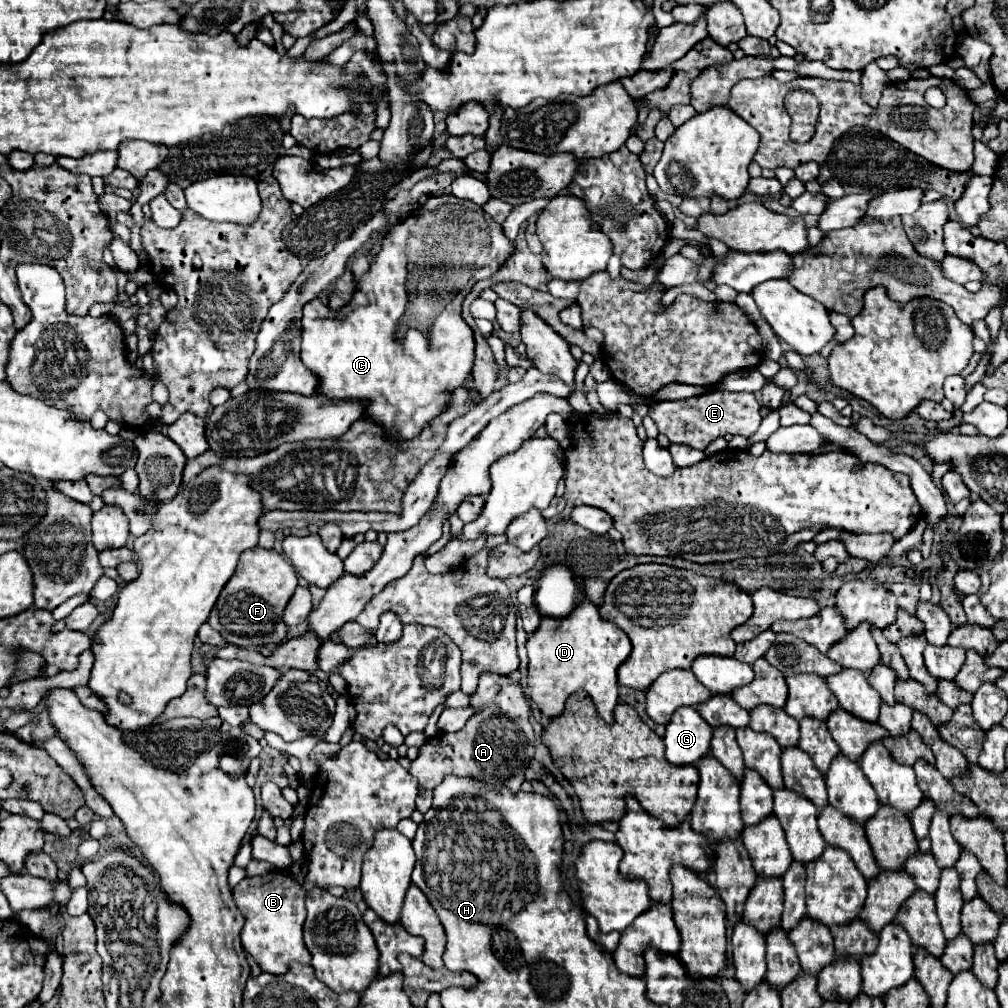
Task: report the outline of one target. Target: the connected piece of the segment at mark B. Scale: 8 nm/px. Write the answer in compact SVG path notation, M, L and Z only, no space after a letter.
M272 870L264 876L244 878L238 886L234 886L234 900L246 918L240 934L242 946L264 972L284 974L292 960L310 964L312 956L302 940L302 926L306 920L306 888L302 884L296 884L296 880L292 880L286 872Z

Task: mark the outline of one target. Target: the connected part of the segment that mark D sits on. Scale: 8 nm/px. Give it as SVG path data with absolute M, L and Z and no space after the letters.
M584 598L574 612L570 612L570 616L558 620L558 618L550 618L546 616L538 630L528 638L526 642L528 646L528 688L530 688L530 698L532 702L540 708L540 712L548 718L556 718L562 714L564 704L568 700L570 694L574 694L576 690L588 690L588 694L592 696L596 710L600 714L600 718L606 724L614 722L614 706L618 704L618 678L616 678L616 670L618 666L630 656L632 652L632 644L626 636L626 632L622 628L618 628L616 624L604 620L598 612L598 606L594 602L590 602L588 598Z

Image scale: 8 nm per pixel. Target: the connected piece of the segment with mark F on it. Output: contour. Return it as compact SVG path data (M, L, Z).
M256 548L244 552L238 570L224 586L216 606L210 612L208 624L226 638L228 644L240 648L252 646L278 646L286 640L286 624L282 612L298 586L298 576L290 562L286 562L276 550Z

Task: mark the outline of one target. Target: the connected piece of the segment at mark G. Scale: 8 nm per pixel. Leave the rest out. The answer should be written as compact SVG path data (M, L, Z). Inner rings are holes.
M680 708L666 726L666 758L674 766L690 766L710 754L712 728L694 708Z

